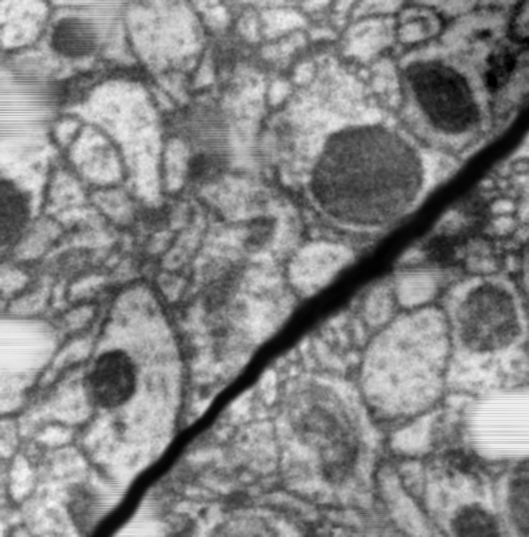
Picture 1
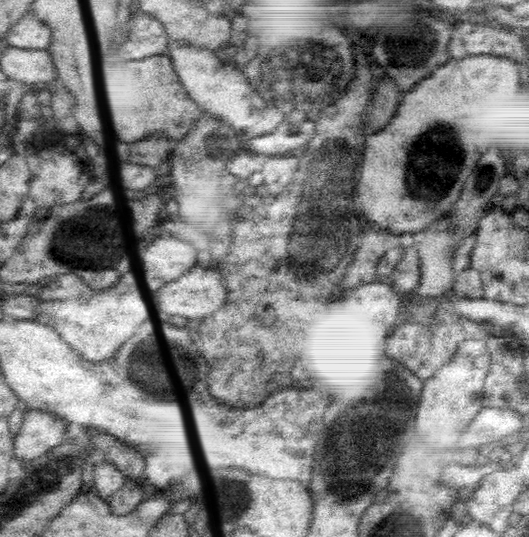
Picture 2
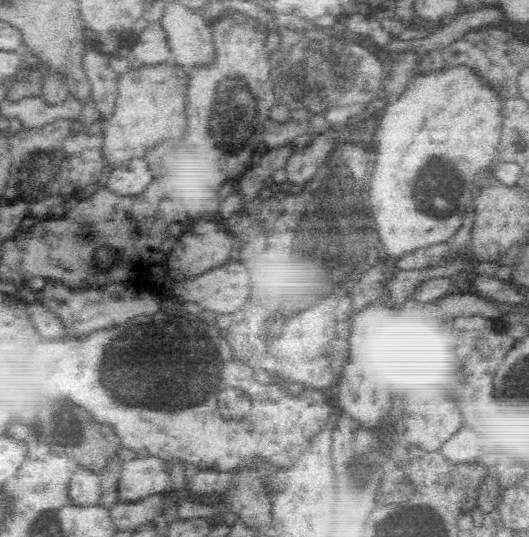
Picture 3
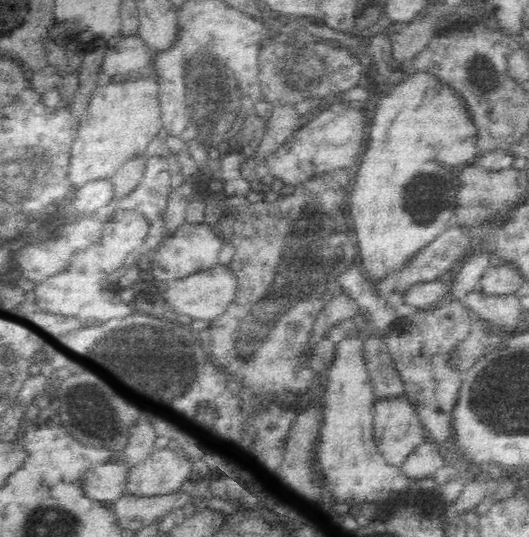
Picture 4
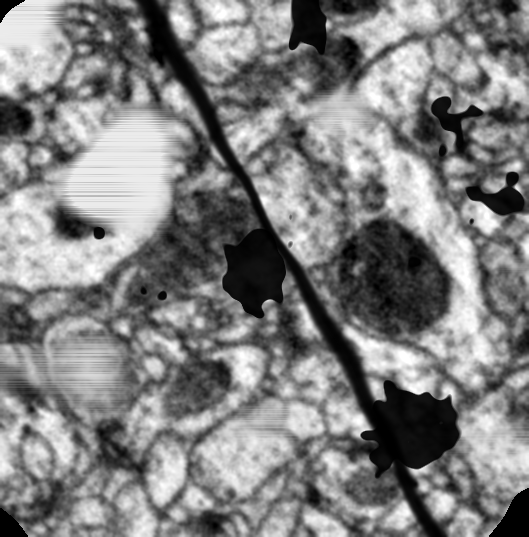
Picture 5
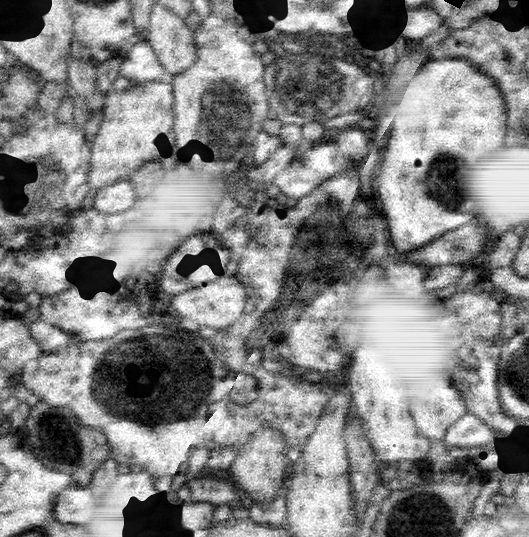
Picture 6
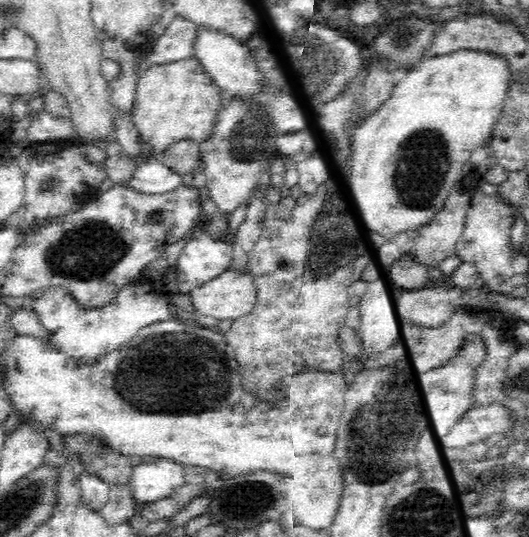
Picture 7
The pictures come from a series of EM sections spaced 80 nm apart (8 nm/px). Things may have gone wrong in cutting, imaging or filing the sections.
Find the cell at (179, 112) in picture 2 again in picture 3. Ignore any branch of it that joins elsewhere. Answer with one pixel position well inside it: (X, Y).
(151, 103)

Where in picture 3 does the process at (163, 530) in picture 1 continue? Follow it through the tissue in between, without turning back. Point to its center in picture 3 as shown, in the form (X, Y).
(438, 5)

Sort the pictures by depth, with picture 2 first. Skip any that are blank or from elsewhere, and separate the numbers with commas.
2, 7, 5, 3, 6, 4, 1

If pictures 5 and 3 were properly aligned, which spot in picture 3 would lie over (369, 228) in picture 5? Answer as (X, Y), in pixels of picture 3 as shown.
(215, 382)

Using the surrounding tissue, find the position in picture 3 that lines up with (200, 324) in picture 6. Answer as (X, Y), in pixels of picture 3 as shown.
(209, 309)

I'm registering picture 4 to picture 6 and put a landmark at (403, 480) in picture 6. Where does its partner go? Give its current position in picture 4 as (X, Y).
(365, 513)

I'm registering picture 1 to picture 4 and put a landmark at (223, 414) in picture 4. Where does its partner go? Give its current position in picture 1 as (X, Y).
(268, 147)

